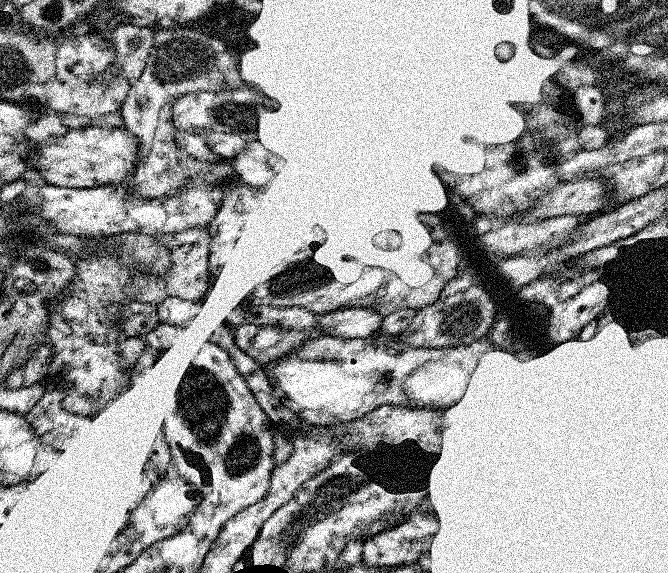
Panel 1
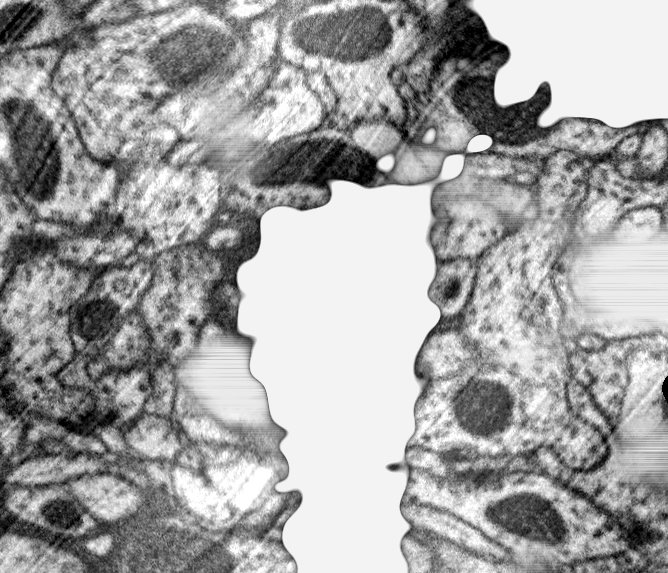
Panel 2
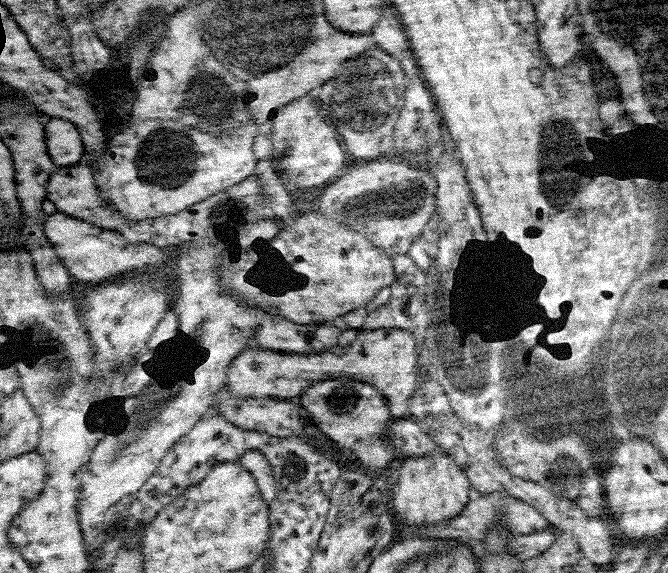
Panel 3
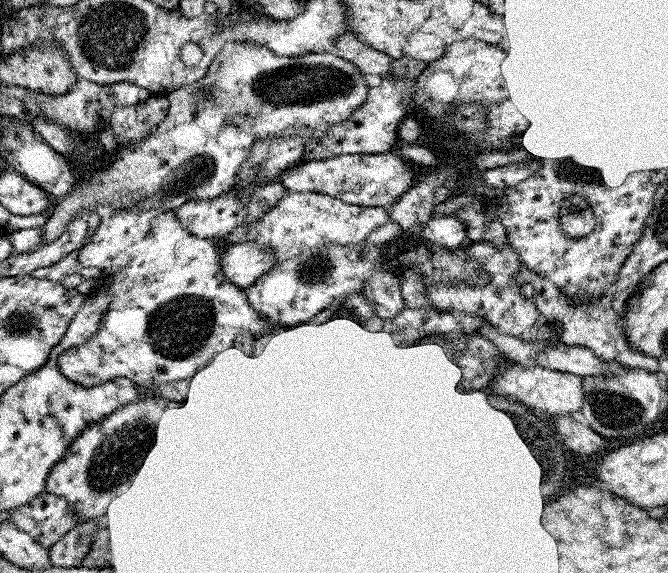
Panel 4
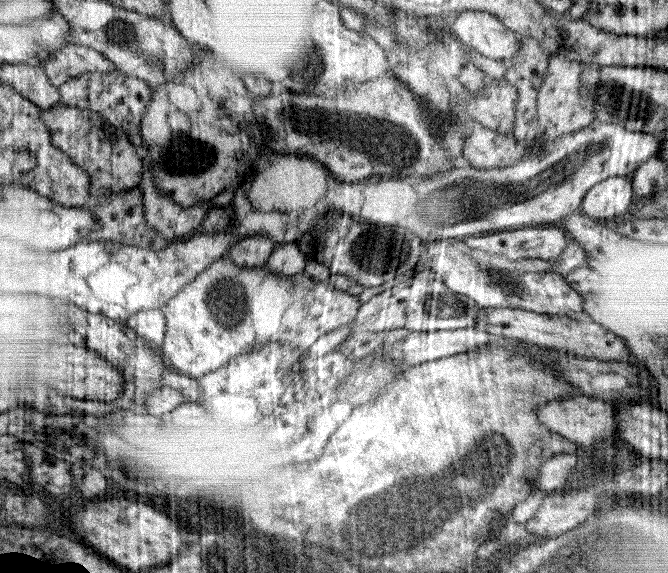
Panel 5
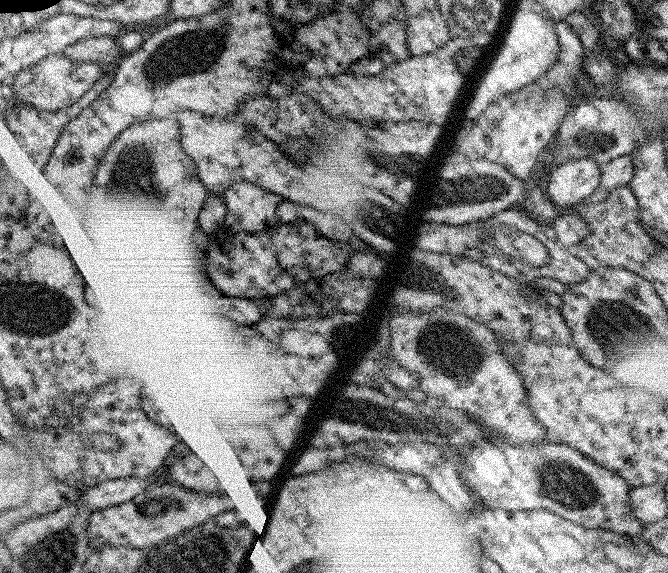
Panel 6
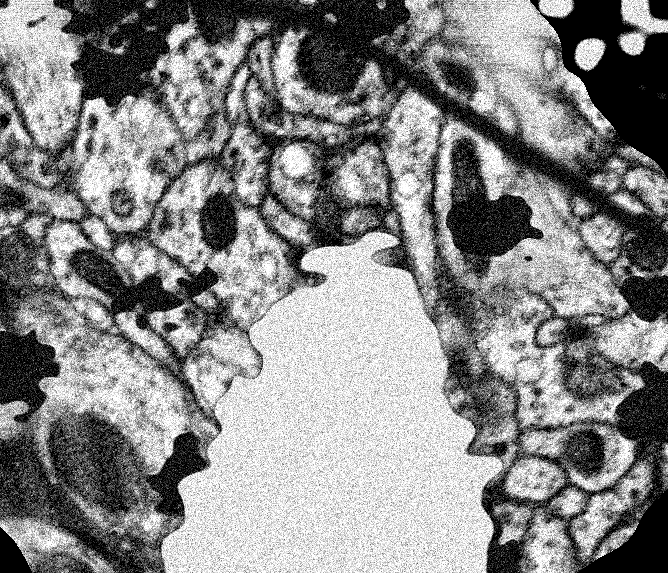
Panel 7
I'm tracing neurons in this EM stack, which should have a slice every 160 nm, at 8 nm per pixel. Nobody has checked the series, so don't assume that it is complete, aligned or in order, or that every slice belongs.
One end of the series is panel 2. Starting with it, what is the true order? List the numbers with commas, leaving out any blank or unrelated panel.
2, 4, 6, 7, 1, 5, 3

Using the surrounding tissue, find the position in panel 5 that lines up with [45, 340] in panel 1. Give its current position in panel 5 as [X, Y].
[40, 154]

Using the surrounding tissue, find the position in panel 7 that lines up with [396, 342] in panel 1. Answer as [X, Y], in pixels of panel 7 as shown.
[326, 239]

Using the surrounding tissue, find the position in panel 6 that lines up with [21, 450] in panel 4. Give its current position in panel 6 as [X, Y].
[652, 443]

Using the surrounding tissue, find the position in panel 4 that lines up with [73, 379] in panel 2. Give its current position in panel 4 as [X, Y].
[588, 262]

